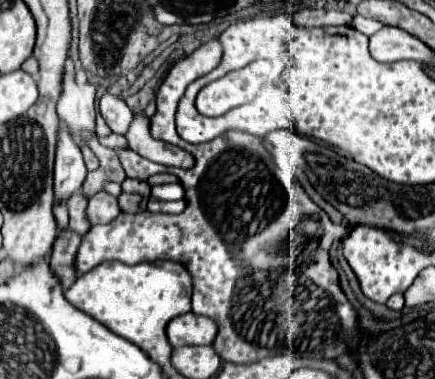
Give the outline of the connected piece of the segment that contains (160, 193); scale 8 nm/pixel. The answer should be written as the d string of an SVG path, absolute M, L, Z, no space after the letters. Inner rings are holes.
M162 184L152 186L152 197L158 200L180 200L184 198L182 184Z

